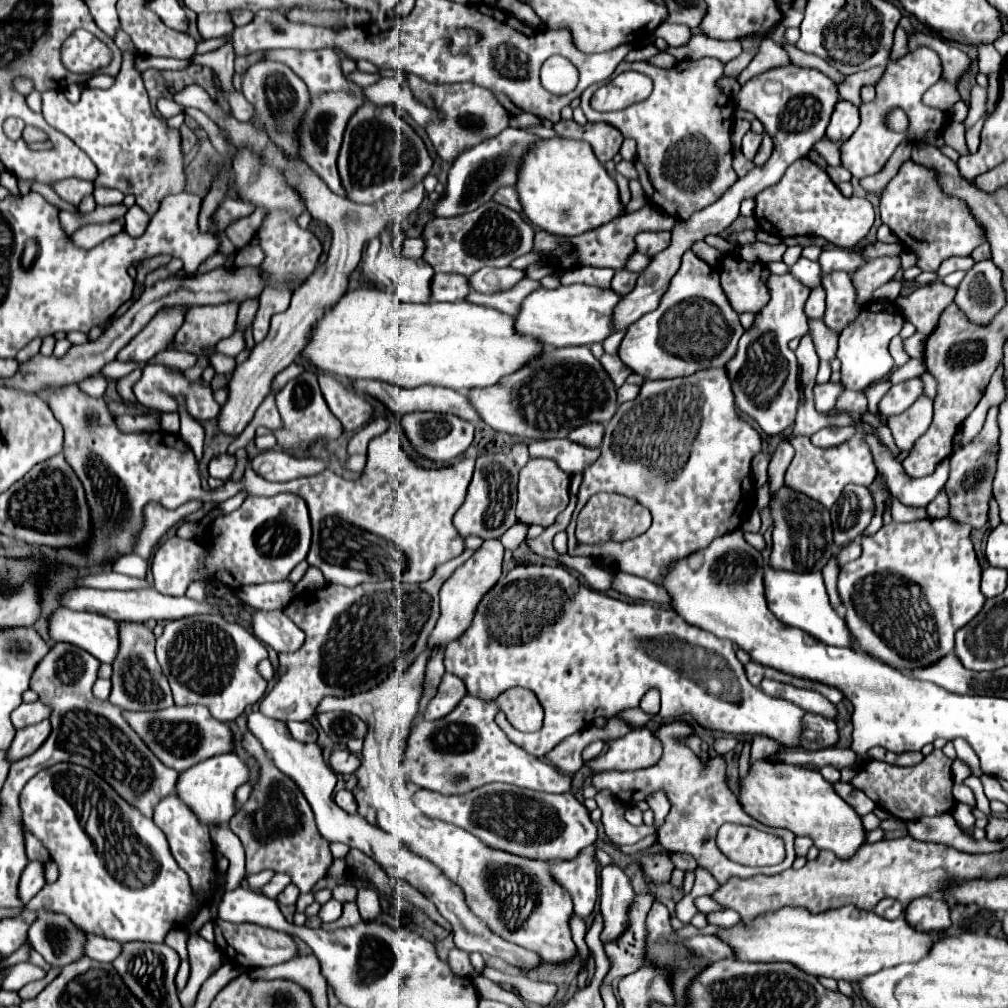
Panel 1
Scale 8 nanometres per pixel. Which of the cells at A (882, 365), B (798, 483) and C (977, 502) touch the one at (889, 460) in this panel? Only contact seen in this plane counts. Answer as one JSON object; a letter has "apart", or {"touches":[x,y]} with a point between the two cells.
{"A":"apart","B":{"touches":[871,454]},"C":{"touches":[948,472]}}

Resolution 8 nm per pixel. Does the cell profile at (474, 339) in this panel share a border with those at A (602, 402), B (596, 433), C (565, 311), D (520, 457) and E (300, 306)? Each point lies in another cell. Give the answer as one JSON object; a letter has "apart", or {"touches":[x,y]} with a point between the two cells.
{"A":{"touches":[505,375]},"B":"apart","C":{"touches":[525,336]},"D":"apart","E":{"touches":[316,322]}}

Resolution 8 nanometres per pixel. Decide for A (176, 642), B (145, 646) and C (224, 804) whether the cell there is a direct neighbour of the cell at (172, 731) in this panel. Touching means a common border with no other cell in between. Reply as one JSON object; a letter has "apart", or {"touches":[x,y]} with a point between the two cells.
{"A":{"touches":[206,707]},"B":{"touches":[148,710]},"C":{"touches":[205,759]}}

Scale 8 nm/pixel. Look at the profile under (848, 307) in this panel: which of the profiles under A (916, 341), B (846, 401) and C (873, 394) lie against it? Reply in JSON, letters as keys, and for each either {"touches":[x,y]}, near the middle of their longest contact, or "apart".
{"A":"apart","B":"apart","C":"apart"}

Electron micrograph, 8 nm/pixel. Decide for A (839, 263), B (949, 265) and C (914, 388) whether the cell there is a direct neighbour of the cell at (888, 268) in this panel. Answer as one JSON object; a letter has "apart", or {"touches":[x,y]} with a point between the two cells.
{"A":{"touches":[860,266]},"B":"apart","C":"apart"}

